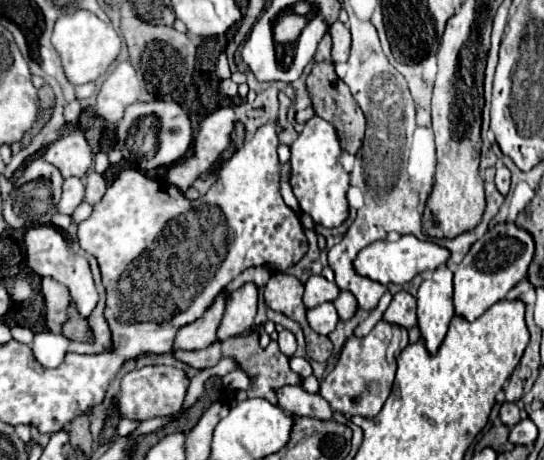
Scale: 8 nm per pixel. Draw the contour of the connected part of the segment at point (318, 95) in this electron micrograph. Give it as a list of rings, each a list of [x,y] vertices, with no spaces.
[[[325,33],[319,47],[317,47],[317,53],[315,53],[315,59],[313,59],[313,69],[307,77],[307,91],[309,91],[309,97],[311,97],[311,103],[313,103],[313,109],[315,113],[321,117],[321,119],[327,119],[339,133],[339,139],[343,143],[343,149],[349,151],[351,155],[355,155],[363,143],[363,133],[365,133],[365,117],[363,117],[363,111],[361,107],[355,103],[349,87],[337,77],[335,69],[333,69],[333,61],[331,61],[331,35]]]

